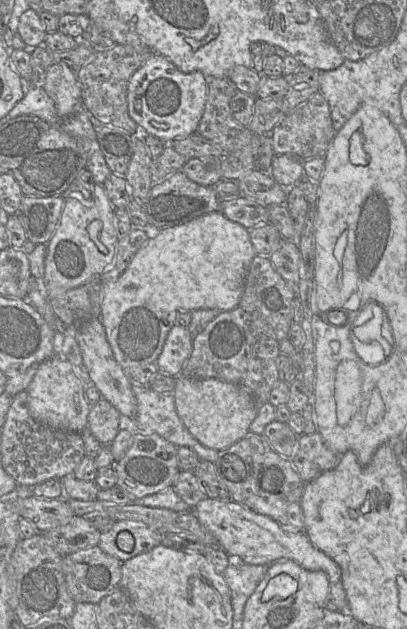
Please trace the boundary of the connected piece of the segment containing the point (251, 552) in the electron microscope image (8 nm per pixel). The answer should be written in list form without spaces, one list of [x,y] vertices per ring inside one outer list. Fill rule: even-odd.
[[[207,497],[198,502],[193,509],[199,523],[215,538],[219,546],[228,555],[236,555],[247,564],[270,565],[281,559],[290,559],[307,570],[324,571],[330,585],[326,609],[337,612],[347,611],[347,599],[340,567],[319,550],[305,532],[288,531],[272,518],[256,513],[231,499],[221,500]]]

